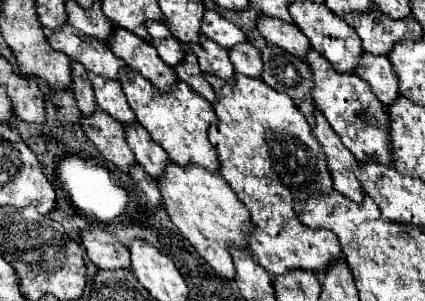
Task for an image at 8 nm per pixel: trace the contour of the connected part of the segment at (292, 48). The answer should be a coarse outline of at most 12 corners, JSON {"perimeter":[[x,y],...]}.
{"perimeter":[[257,20],[267,42],[305,60],[309,38],[293,24]]}

